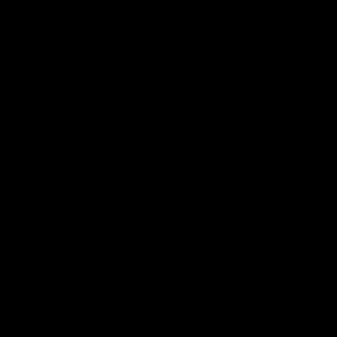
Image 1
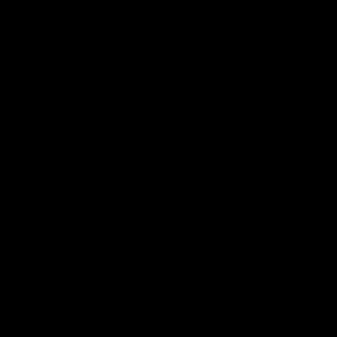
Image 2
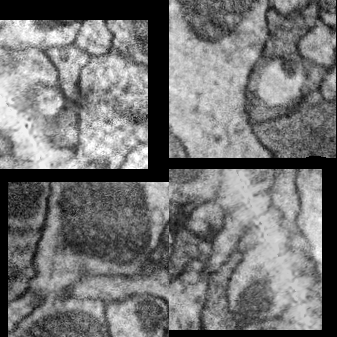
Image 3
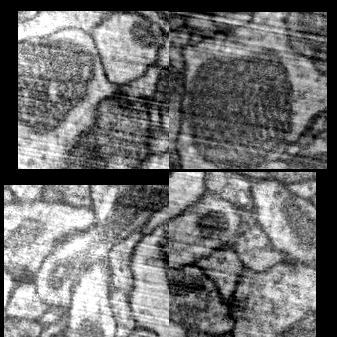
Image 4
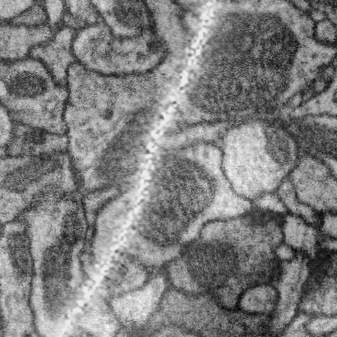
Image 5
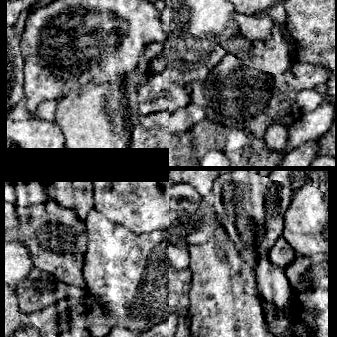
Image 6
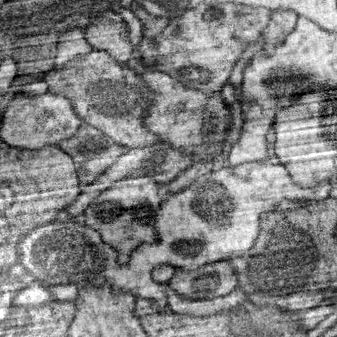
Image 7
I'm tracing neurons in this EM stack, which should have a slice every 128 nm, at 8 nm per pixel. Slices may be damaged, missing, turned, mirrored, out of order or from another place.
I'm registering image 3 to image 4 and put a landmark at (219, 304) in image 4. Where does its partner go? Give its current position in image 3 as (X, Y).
(64, 83)

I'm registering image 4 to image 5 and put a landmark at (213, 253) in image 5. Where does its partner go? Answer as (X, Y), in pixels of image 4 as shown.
(87, 131)

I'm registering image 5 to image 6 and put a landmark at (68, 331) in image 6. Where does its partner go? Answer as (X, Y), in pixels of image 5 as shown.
(54, 178)

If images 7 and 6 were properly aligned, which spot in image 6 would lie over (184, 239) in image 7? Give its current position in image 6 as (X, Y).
(308, 217)

